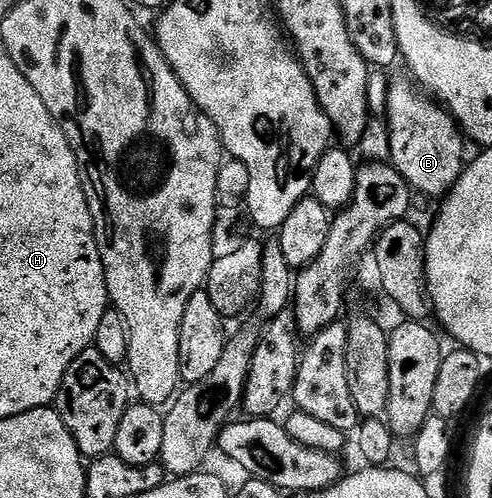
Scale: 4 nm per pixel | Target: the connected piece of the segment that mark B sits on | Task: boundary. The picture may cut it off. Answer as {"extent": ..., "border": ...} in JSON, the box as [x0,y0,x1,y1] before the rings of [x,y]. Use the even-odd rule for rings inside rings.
{"extent":[385,79,466,198],"border":[[[404,79],[395,81],[385,96],[385,112],[389,115],[388,159],[414,193],[444,198],[465,168],[462,153],[466,137],[451,113],[422,92],[412,79]]]}

